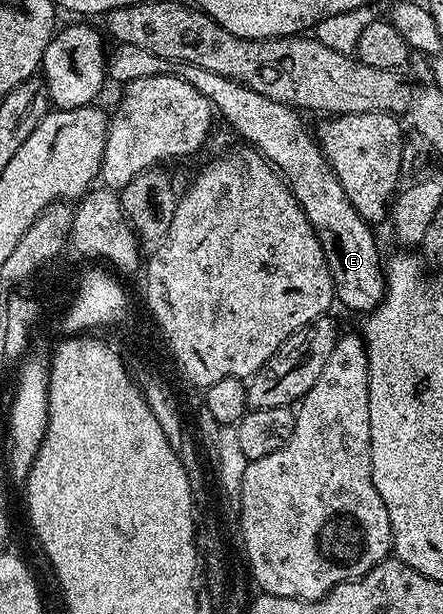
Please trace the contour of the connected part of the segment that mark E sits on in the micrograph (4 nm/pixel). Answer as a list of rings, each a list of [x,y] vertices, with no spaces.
[[[117,43],[107,55],[107,75],[119,85],[130,80],[156,75],[174,75],[182,78],[189,85],[203,93],[213,107],[242,135],[246,144],[252,145],[281,172],[286,183],[299,201],[299,205],[309,218],[309,224],[317,231],[319,245],[323,249],[323,257],[331,269],[333,289],[338,304],[342,303],[349,311],[374,311],[381,304],[385,295],[385,268],[383,255],[377,248],[377,239],[373,236],[374,228],[366,223],[365,218],[351,205],[335,169],[322,151],[320,142],[312,130],[305,128],[298,112],[279,101],[271,101],[271,97],[263,97],[263,93],[255,93],[255,89],[244,87],[233,79],[223,77],[219,73],[211,73],[211,69],[199,69],[199,65],[191,65],[183,61],[175,61],[167,57],[155,57],[148,49],[139,49],[139,45]]]

